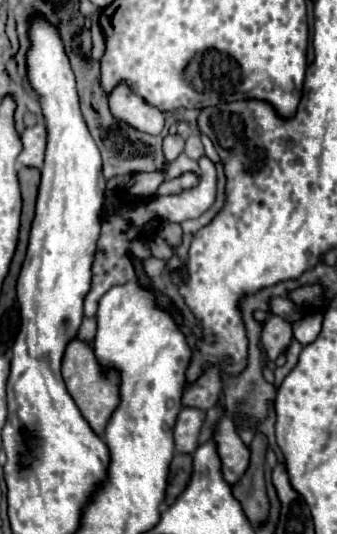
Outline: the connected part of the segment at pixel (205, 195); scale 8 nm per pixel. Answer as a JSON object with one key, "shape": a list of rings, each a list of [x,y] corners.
{"shape":[[[203,156],[199,160],[201,168],[201,182],[199,186],[185,190],[177,196],[159,196],[149,204],[137,204],[127,208],[123,214],[131,218],[135,224],[147,224],[153,218],[161,218],[165,222],[185,222],[189,218],[199,218],[207,212],[217,194],[217,170],[215,164]]]}

